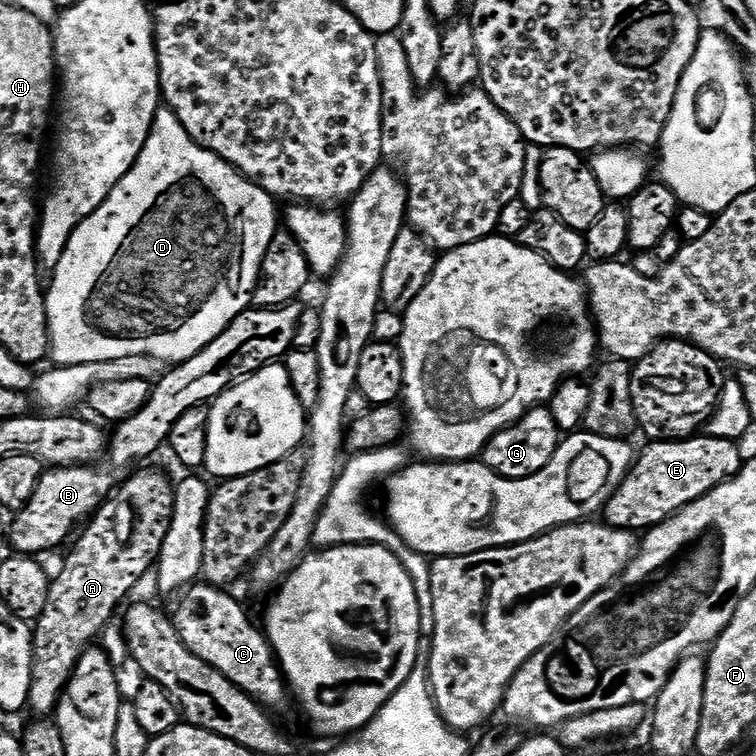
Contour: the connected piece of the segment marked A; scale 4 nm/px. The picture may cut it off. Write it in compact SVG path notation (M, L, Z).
M150 472L138 474L124 486L122 484L114 498L105 501L79 533L80 540L65 560L62 572L53 577L46 608L34 624L29 707L56 707L76 669L78 658L95 641L93 639L100 630L98 614L108 614L116 609L144 574L153 569L172 521L174 496L175 487L164 475Z

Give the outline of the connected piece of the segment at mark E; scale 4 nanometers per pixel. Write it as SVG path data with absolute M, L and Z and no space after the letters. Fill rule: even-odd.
M697 434L689 436L687 440L653 440L647 445L644 453L635 457L628 476L616 488L616 493L608 499L602 509L603 519L611 528L621 528L627 532L637 534L669 520L678 510L685 508L690 502L710 494L722 482L734 478L740 472L742 461L737 441Z

